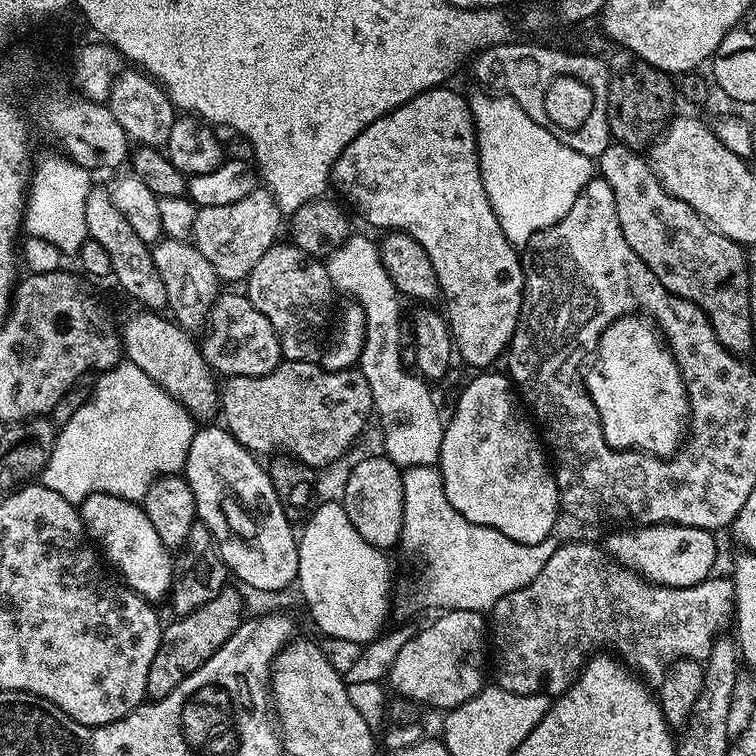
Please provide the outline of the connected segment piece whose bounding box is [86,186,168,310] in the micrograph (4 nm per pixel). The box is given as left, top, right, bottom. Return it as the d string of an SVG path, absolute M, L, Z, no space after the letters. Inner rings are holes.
M93 187L92 192L86 198L86 226L88 227L89 237L94 242L102 245L102 250L106 250L106 254L110 254L110 266L112 267L112 276L114 280L120 283L120 288L132 300L137 300L137 305L143 306L148 310L164 310L168 307L168 299L166 298L166 282L162 282L162 274L158 274L158 270L154 266L154 258L149 245L142 242L142 238L138 238L138 234L134 234L134 230L130 230L130 222L126 222L126 218L122 218L122 214L118 210L118 206L114 206L112 201L112 193L107 187Z

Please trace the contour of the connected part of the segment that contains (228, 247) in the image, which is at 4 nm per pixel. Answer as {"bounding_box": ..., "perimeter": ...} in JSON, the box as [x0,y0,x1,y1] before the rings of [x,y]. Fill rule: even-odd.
{"bounding_box":[190,186,282,282],"perimeter":[[[258,186],[250,194],[246,194],[246,198],[238,198],[238,202],[230,202],[230,206],[200,208],[194,218],[190,240],[202,254],[202,258],[206,258],[210,266],[214,266],[217,277],[221,281],[244,282],[247,281],[248,273],[254,270],[254,266],[258,266],[258,258],[262,258],[262,254],[266,254],[266,250],[270,250],[270,246],[277,243],[279,236],[276,235],[280,232],[280,219],[282,219],[282,213],[272,193],[267,188]]]}

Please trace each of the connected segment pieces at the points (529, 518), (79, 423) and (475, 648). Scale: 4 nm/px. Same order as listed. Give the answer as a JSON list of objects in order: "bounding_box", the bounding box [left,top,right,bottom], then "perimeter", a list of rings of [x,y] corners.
[{"bounding_box":[438,370,562,544],"perimeter":[[[484,370],[476,374],[461,390],[452,417],[447,417],[438,465],[440,477],[444,483],[446,498],[450,498],[450,506],[454,506],[454,510],[458,510],[462,518],[478,526],[490,526],[506,534],[506,538],[514,542],[537,544],[553,535],[556,515],[561,515],[562,512],[556,473],[550,467],[545,445],[529,413],[522,407],[522,401],[511,379],[503,371],[494,371]]]},{"bounding_box":[39,362,198,506],"perimeter":[[[121,362],[99,373],[95,380],[96,389],[91,389],[88,401],[59,429],[48,465],[39,473],[39,483],[77,506],[90,494],[99,492],[133,502],[143,501],[159,476],[170,476],[183,469],[187,450],[198,429],[197,421],[150,374],[138,370],[138,366]]]},{"bounding_box":[388,610,485,712],"perimeter":[[[468,610],[446,612],[433,627],[423,630],[400,650],[390,668],[388,682],[410,700],[440,708],[442,712],[451,711],[476,696],[485,685],[485,636],[483,613]]]}]

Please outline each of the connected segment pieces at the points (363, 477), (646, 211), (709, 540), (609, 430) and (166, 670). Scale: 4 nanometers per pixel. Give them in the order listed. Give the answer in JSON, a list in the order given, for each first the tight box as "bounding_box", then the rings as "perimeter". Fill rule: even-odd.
[{"bounding_box":[342,456,404,551],"perimeter":[[[370,456],[358,461],[352,468],[344,486],[342,503],[351,524],[362,538],[380,551],[389,551],[403,537],[404,500],[403,473],[393,459]]]},{"bounding_box":[598,142,754,352],"perimeter":[[[609,142],[598,158],[598,176],[614,190],[622,234],[630,242],[630,250],[648,267],[653,281],[698,305],[729,352],[750,351],[754,314],[750,310],[749,253],[745,245],[716,231],[686,202],[668,193],[637,149]]]},{"bounding_box":[606,524,716,588],"perimeter":[[[646,524],[629,527],[629,532],[616,532],[606,543],[606,551],[617,564],[643,576],[653,584],[660,584],[663,588],[685,588],[694,586],[698,582],[709,579],[713,575],[712,567],[716,564],[716,540],[711,531],[706,528],[682,526],[681,524]]]},{"bounding_box":[583,314,690,456],"perimeter":[[[644,314],[618,318],[600,335],[600,342],[591,364],[592,369],[583,377],[584,387],[588,389],[588,396],[598,410],[600,425],[610,447],[647,452],[649,456],[675,456],[680,451],[690,428],[688,391],[672,351],[668,349],[655,323]]]},{"bounding_box":[146,586,245,700],"perimeter":[[[226,586],[210,602],[198,606],[190,614],[176,618],[172,625],[165,627],[160,633],[158,654],[154,654],[154,662],[150,662],[150,674],[146,674],[146,690],[152,700],[161,700],[178,686],[198,666],[202,666],[217,650],[228,641],[238,630],[245,619],[244,600],[232,589]]]}]

